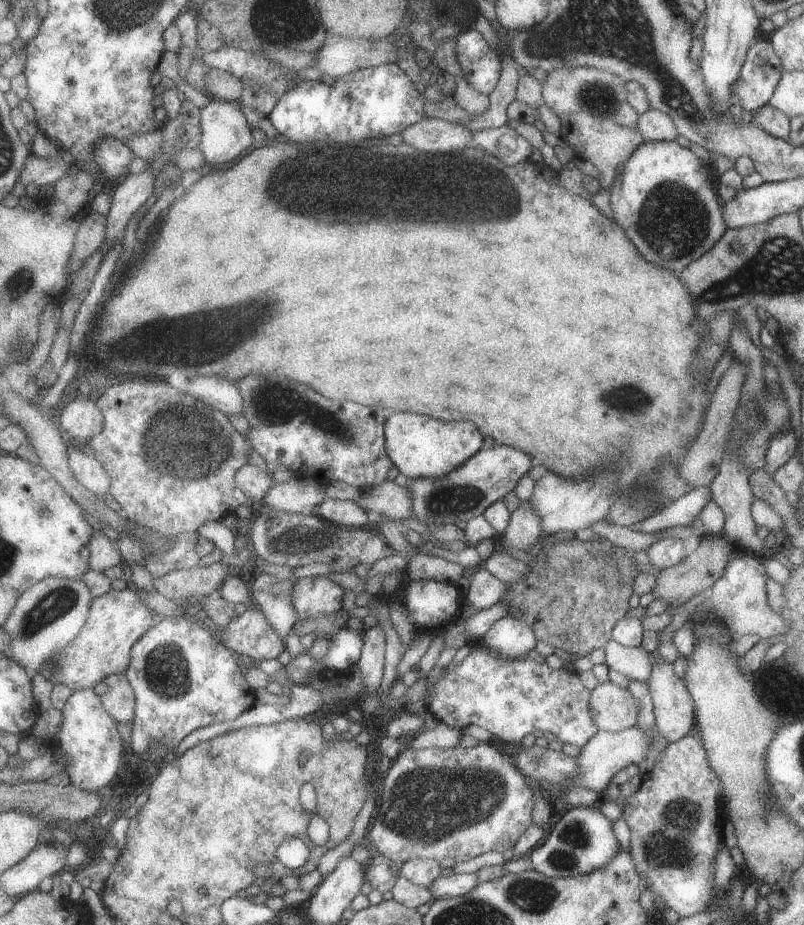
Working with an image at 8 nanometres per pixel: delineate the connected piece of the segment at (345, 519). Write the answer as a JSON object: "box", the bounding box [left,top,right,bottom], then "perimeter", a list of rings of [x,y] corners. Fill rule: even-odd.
{"box":[315,497,372,528],"perimeter":[[[329,497],[315,511],[316,514],[331,520],[339,526],[364,528],[372,525],[368,510],[357,501],[341,501]]]}

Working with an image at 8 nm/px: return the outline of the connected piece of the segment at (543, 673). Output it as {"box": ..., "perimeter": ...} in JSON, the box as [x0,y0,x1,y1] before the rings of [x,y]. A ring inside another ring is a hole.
{"box":[427,645,600,748],"perimeter":[[[483,645],[476,648],[460,664],[454,664],[446,676],[430,688],[430,692],[432,695],[428,696],[427,704],[430,712],[440,722],[448,723],[457,729],[476,724],[493,735],[498,735],[504,742],[514,742],[518,746],[522,738],[536,730],[542,730],[555,734],[563,743],[576,744],[578,748],[582,748],[600,730],[592,714],[592,692],[582,684],[578,672],[554,669],[546,662],[537,662],[528,656],[506,658]]]}

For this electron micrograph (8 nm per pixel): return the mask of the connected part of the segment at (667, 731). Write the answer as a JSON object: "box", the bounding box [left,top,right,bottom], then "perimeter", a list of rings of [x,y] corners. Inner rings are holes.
{"box":[648,660,695,743],"perimeter":[[[663,660],[653,665],[648,680],[649,689],[653,698],[656,726],[669,743],[680,740],[695,726],[694,699],[687,689],[685,680],[676,676],[674,664]]]}

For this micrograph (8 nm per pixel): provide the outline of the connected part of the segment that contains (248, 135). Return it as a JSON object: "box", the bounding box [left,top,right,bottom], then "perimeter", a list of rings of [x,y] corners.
{"box":[199,99,256,169],"perimeter":[[[211,99],[211,103],[202,111],[203,142],[199,147],[206,156],[210,169],[214,166],[227,166],[232,160],[246,154],[256,138],[254,138],[253,124],[250,124],[245,112],[242,112],[241,102],[229,100]]]}

